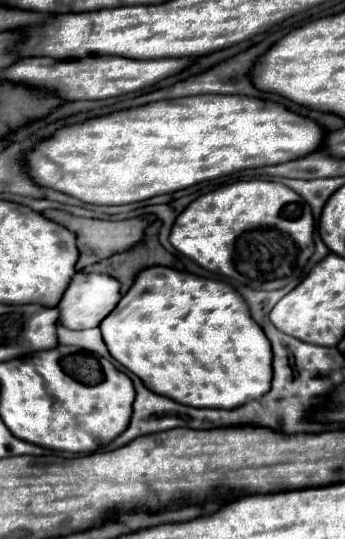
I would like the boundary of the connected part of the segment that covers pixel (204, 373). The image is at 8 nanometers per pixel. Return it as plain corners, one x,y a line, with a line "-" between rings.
151,266
137,274
129,292
101,322
101,332
111,356
129,372
139,376
149,390
165,394
193,408
237,408
269,392
271,346
265,332
253,322
241,294
223,280
204,278
175,268

